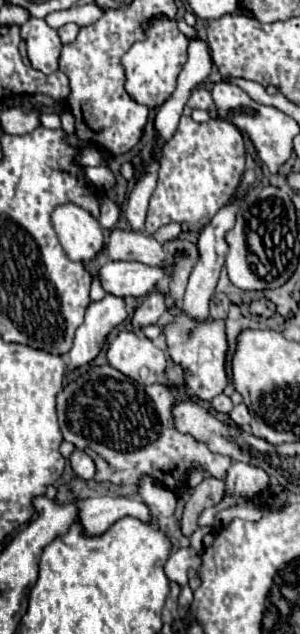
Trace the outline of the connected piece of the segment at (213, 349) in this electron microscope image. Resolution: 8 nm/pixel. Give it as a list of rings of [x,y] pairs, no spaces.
[[[172,309],[172,321],[164,327],[164,335],[168,341],[168,353],[172,359],[172,347],[174,359],[182,367],[186,367],[186,383],[192,395],[198,399],[210,403],[216,395],[224,391],[228,385],[228,377],[224,371],[224,359],[226,359],[226,333],[222,321],[192,321],[184,315],[180,315],[180,309]]]

